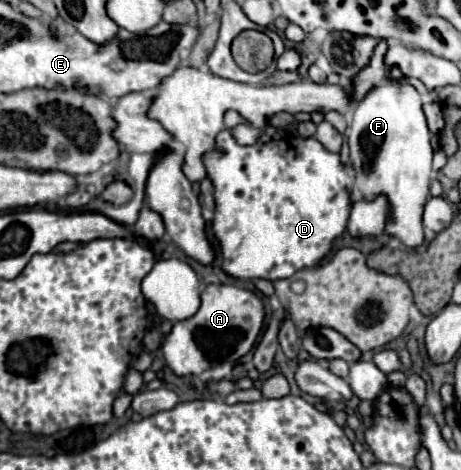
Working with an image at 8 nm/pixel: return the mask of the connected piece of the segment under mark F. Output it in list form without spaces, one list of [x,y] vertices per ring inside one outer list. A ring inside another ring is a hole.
[[[380,83],[360,99],[346,131],[350,163],[354,167],[354,187],[364,199],[372,199],[378,193],[388,197],[392,205],[392,221],[388,221],[386,233],[406,247],[418,247],[424,241],[420,209],[428,199],[432,181],[430,129],[422,105],[422,97],[414,85]]]

